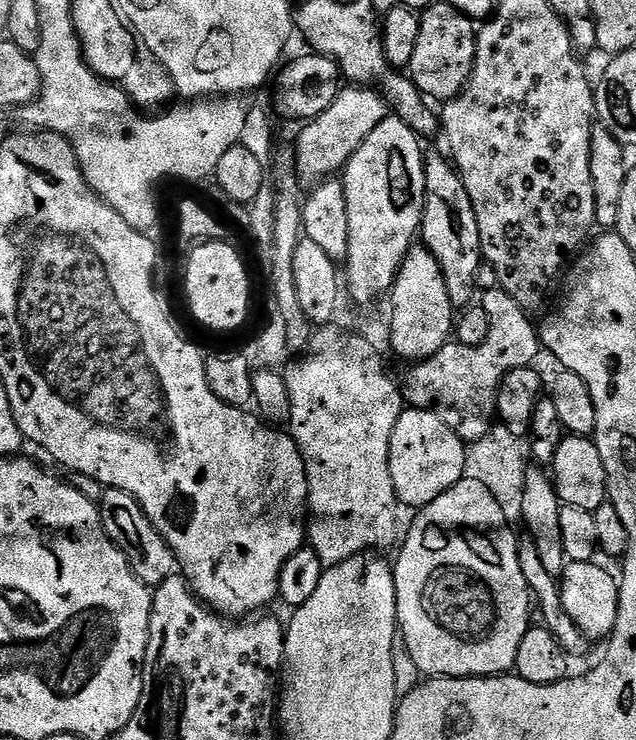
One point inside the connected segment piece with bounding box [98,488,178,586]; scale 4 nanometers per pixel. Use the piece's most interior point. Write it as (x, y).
(125, 522)

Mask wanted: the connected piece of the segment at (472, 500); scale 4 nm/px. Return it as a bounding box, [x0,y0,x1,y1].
[394,479,534,678]

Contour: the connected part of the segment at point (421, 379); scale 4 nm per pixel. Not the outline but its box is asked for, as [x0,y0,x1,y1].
[402,286,542,442]

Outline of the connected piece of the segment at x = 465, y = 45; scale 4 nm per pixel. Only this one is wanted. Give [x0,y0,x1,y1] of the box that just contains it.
[407,2,477,102]

